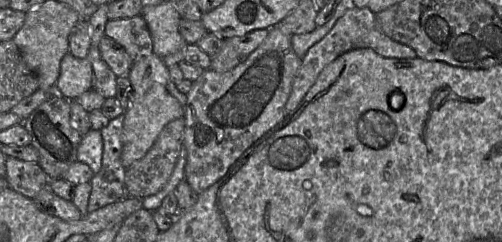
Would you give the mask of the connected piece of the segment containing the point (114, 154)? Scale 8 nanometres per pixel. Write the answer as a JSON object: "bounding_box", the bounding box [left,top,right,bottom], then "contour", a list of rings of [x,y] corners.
{"bounding_box":[87,113,126,212],"contour":[[[124,113],[110,120],[108,125],[100,130],[103,139],[102,162],[99,172],[94,174],[92,179],[89,181],[91,185],[91,193],[87,206],[88,212],[93,212],[126,197],[124,185],[126,168],[124,168],[121,162],[121,134],[123,129],[123,121]]]}

